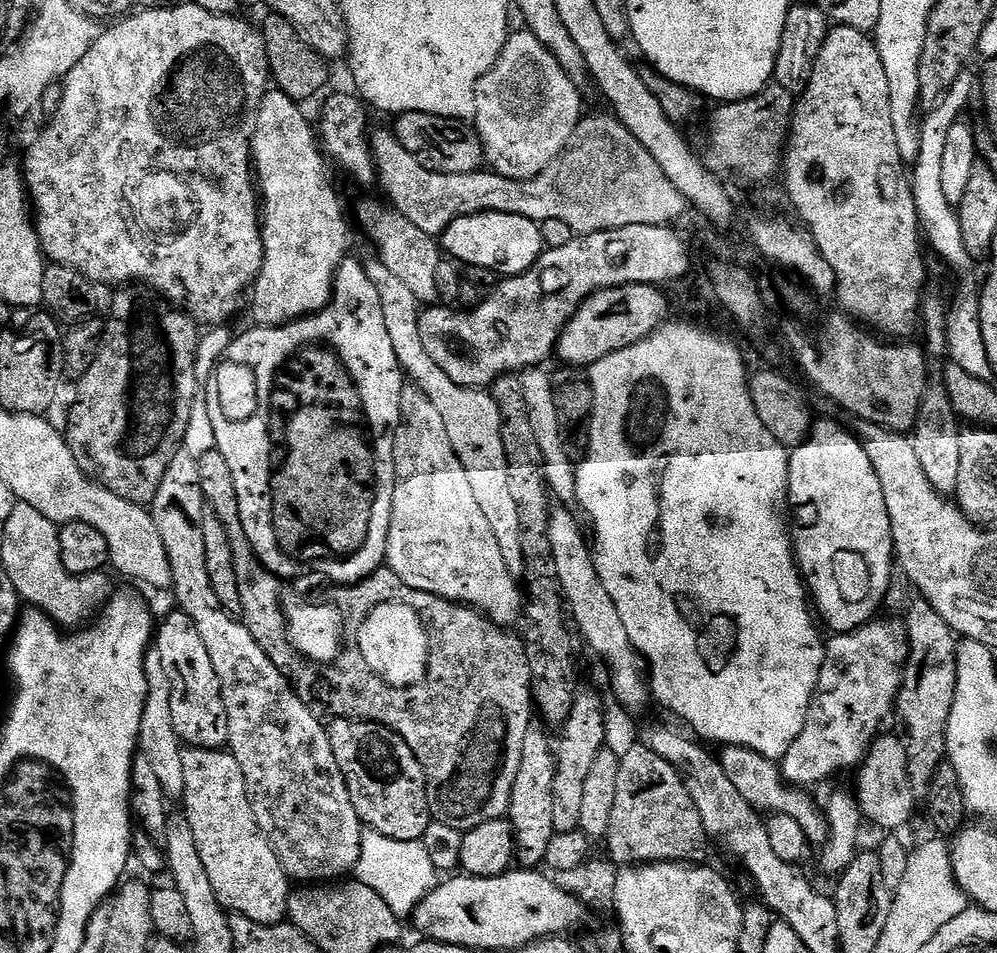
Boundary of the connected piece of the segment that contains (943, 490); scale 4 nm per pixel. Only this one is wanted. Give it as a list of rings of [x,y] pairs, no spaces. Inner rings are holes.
[[[929,379],[918,406],[916,421],[910,429],[910,439],[926,478],[930,478],[930,486],[934,486],[934,490],[938,490],[940,496],[952,498],[958,490],[958,438],[961,431],[961,421],[950,402],[950,394],[946,390],[943,379]]]

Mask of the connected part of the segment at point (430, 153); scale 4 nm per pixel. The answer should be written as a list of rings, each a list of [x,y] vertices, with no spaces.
[[[402,112],[395,117],[398,142],[410,150],[426,167],[446,174],[470,174],[485,167],[484,147],[475,127],[463,120],[451,120],[425,112]]]

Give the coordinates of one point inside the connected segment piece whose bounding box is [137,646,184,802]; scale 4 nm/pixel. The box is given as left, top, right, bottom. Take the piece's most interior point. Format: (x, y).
(158, 740)

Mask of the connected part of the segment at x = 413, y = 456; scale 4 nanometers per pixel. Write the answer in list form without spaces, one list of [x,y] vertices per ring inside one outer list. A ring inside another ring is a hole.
[[[406,386],[402,390],[402,406],[400,407],[400,425],[394,430],[392,439],[392,457],[394,458],[394,502],[392,503],[392,513],[390,514],[390,530],[388,531],[388,541],[386,542],[386,554],[384,555],[386,567],[394,574],[398,574],[403,587],[413,588],[430,592],[434,596],[441,596],[444,600],[454,600],[457,604],[467,604],[469,608],[476,608],[489,616],[495,624],[512,626],[516,619],[521,619],[522,609],[526,600],[522,595],[521,585],[517,577],[506,570],[506,562],[502,559],[502,550],[498,550],[498,538],[494,538],[494,530],[490,530],[490,522],[486,522],[482,509],[478,506],[478,501],[474,499],[474,494],[470,487],[470,478],[462,466],[462,462],[454,454],[454,446],[450,446],[450,434],[446,434],[446,425],[442,423],[442,418],[438,415],[438,410],[434,407],[434,402],[426,398],[426,394],[418,387]]]

